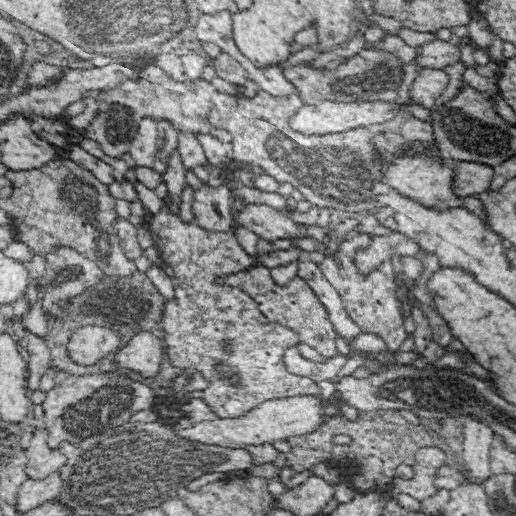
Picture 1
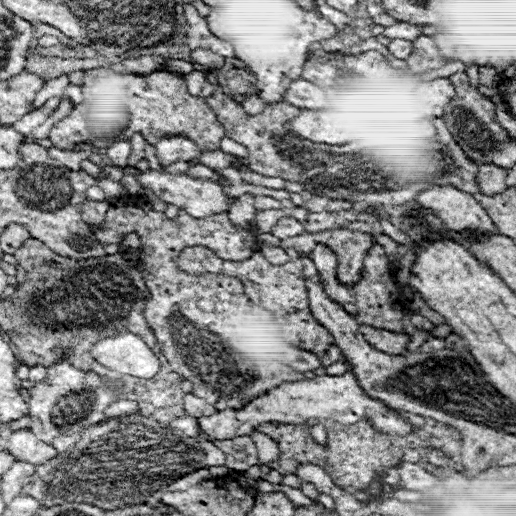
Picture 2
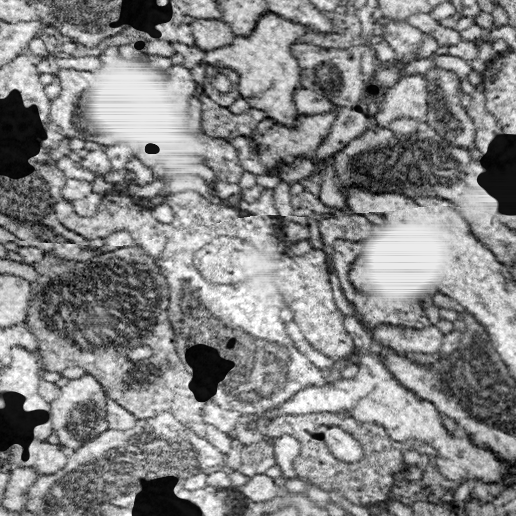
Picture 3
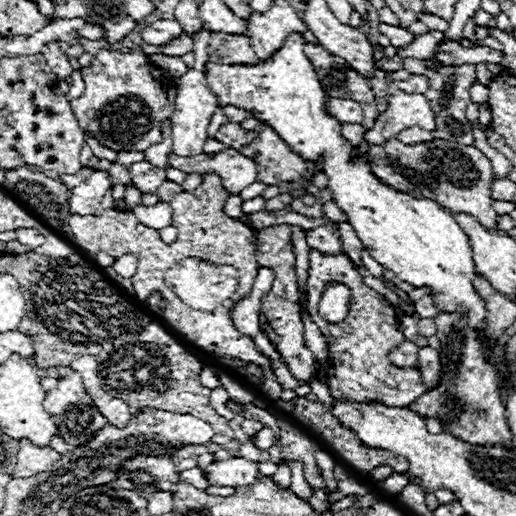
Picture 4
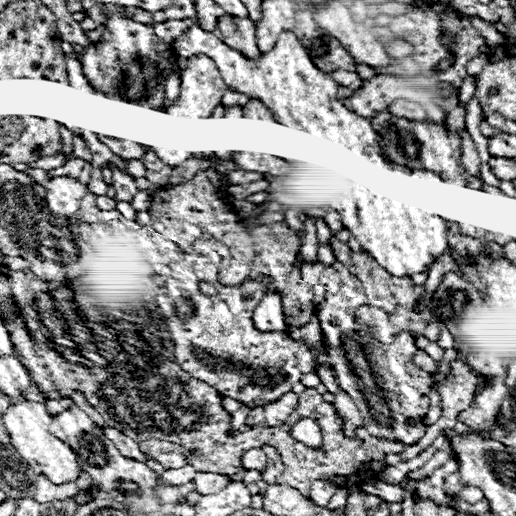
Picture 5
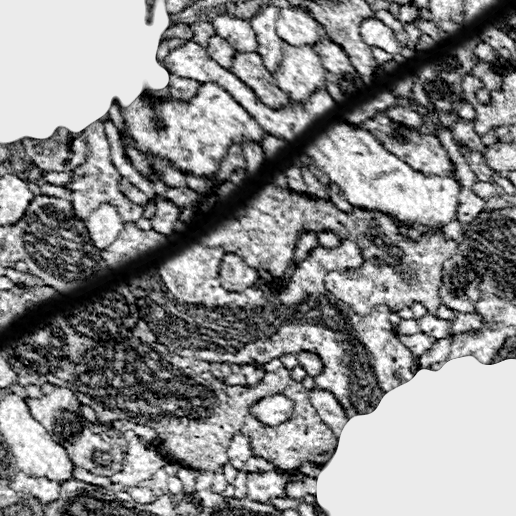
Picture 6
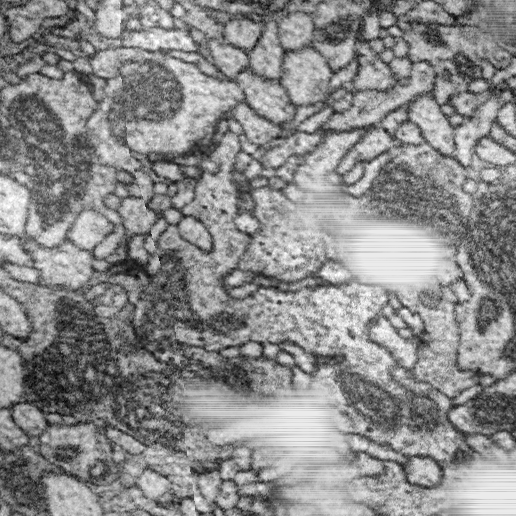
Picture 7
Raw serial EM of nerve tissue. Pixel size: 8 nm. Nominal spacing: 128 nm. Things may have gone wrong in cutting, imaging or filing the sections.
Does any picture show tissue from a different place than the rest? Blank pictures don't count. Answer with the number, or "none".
none

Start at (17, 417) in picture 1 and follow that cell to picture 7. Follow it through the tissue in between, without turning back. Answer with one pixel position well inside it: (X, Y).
(74, 510)

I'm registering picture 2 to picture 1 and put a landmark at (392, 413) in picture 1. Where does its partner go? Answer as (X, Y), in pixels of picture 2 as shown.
(380, 408)

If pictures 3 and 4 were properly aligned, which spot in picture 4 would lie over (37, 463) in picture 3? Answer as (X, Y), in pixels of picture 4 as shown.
(28, 453)

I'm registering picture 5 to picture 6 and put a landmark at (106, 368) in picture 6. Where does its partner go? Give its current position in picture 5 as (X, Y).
(129, 395)

